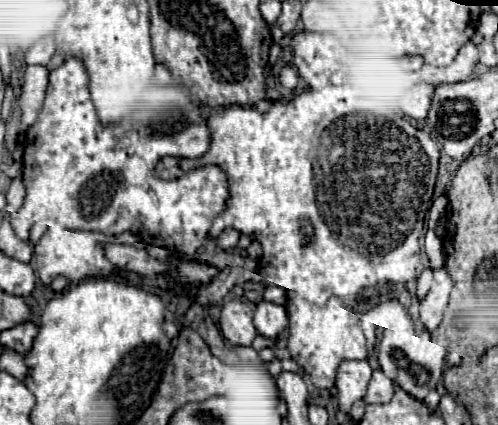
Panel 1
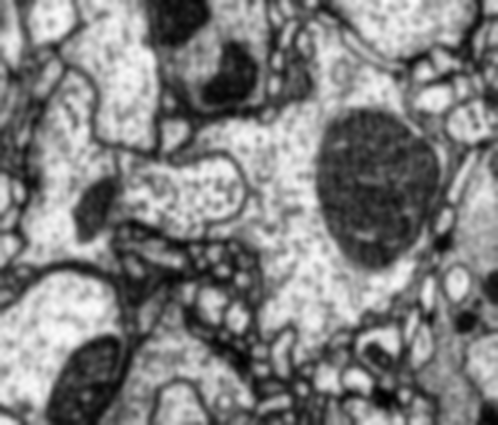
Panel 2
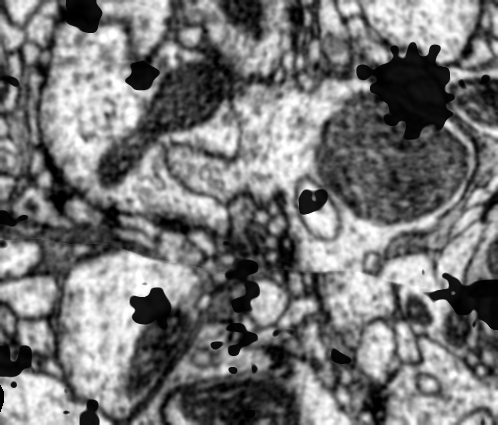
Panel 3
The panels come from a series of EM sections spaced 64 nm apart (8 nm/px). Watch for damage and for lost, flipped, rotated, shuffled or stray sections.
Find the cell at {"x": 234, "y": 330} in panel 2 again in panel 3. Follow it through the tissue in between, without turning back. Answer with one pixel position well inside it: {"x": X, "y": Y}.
{"x": 296, "y": 287}

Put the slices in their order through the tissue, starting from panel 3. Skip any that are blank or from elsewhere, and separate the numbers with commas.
3, 1, 2

